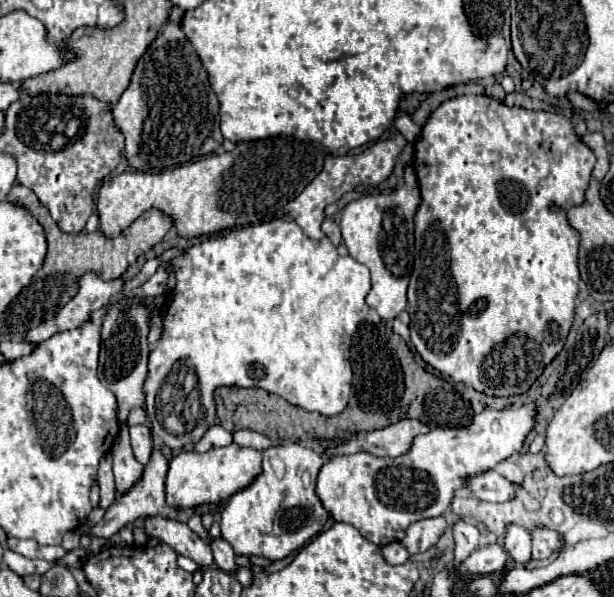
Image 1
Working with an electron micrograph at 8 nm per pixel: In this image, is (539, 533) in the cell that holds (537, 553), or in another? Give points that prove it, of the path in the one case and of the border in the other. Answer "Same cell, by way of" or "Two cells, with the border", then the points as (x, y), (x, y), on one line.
Same cell, by way of (535, 552)

